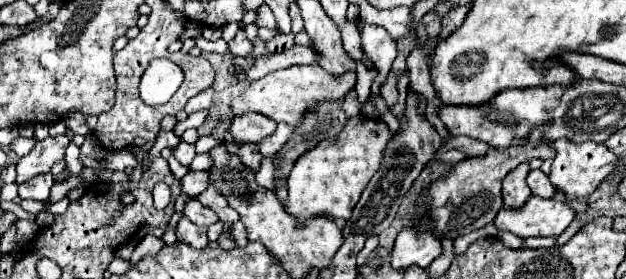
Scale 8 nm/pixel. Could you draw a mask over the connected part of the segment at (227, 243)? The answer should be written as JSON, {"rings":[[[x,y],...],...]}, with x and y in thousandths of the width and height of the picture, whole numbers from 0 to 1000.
{"rings":[[[364,799],[358,803],[358,824],[347,860],[355,892],[369,896],[377,885],[377,875],[371,846],[367,842],[371,814],[372,814],[371,803],[364,803]]]}

